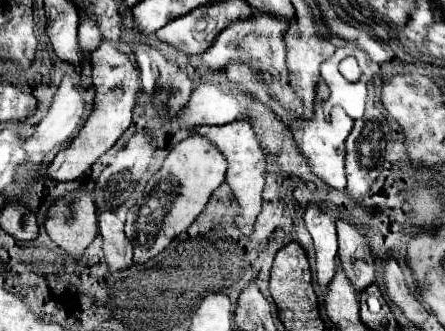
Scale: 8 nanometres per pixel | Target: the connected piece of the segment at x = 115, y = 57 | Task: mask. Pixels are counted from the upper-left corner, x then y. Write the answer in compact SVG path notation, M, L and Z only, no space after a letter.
M103 40L101 46L91 54L91 66L93 66L95 106L93 106L93 112L87 118L85 126L73 138L73 142L67 148L63 148L55 156L53 164L49 166L49 176L53 180L67 182L67 180L79 178L101 154L105 154L119 140L119 136L131 124L131 110L133 110L133 104L135 104L135 96L141 90L139 70L109 40Z

